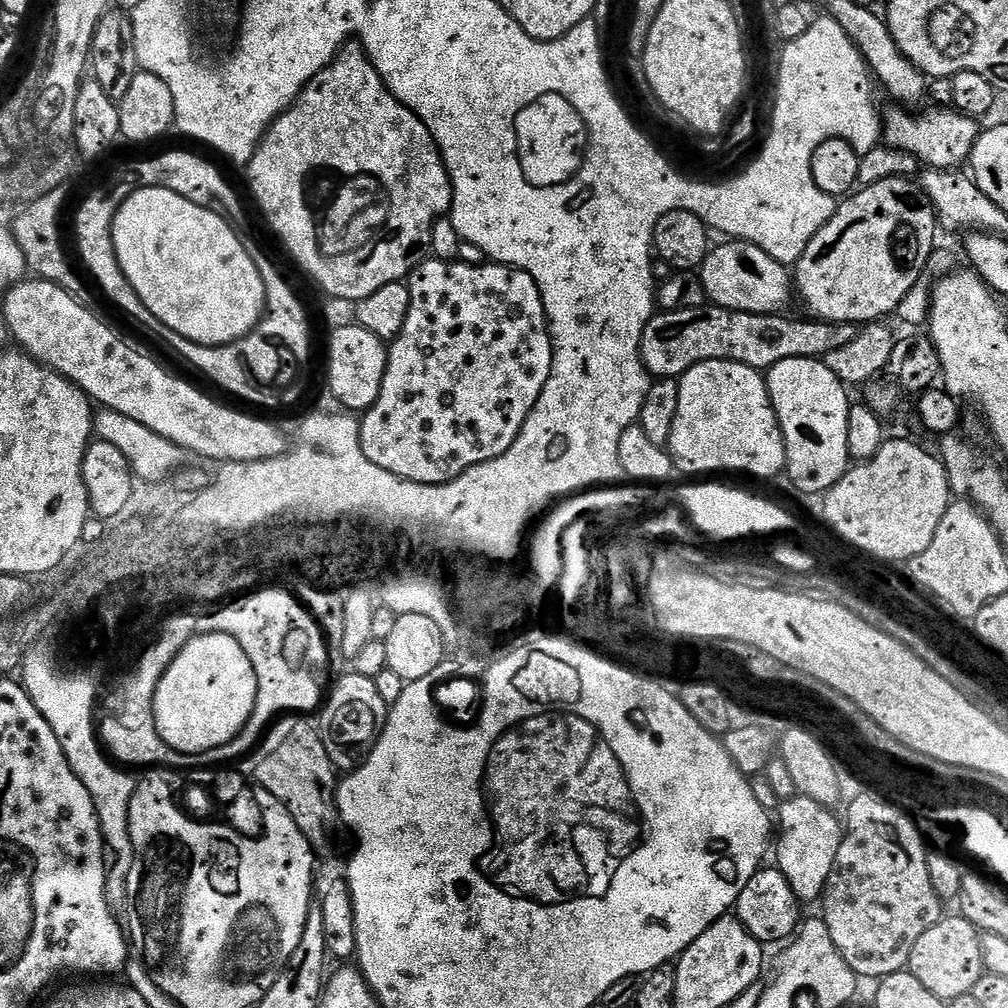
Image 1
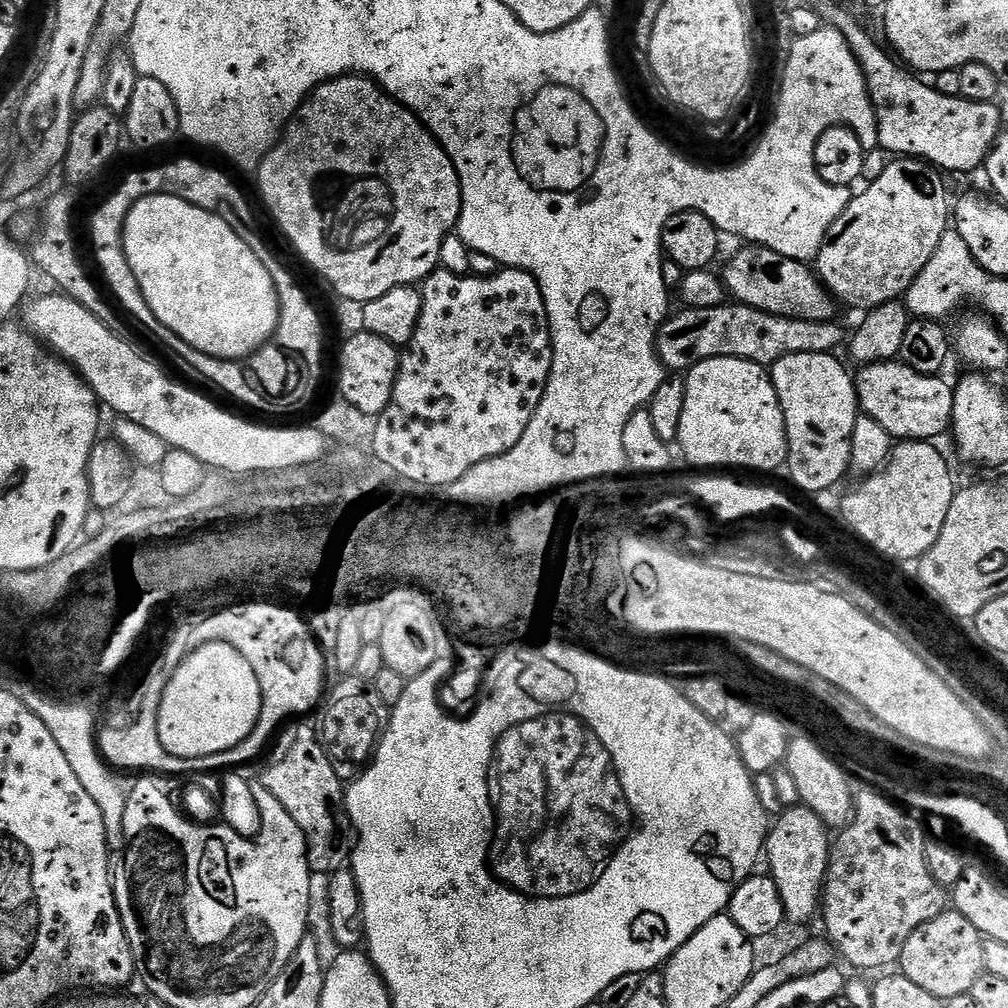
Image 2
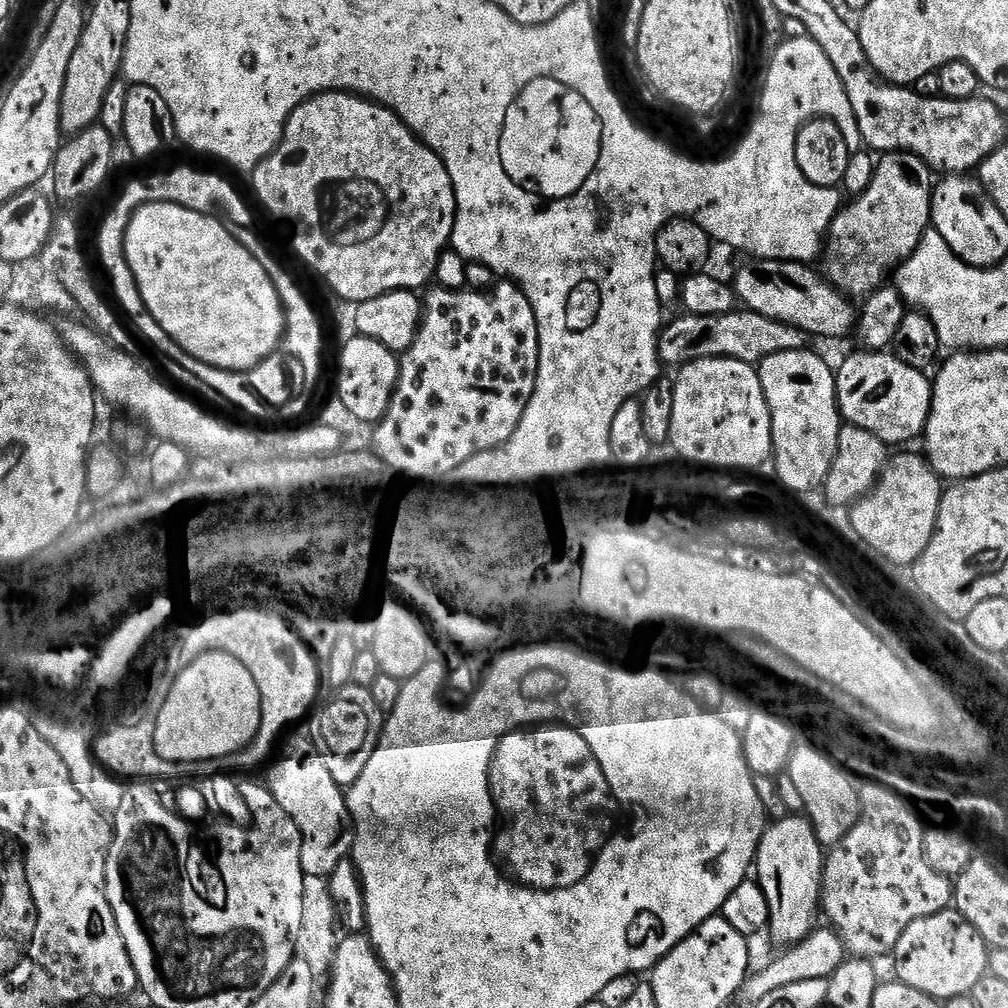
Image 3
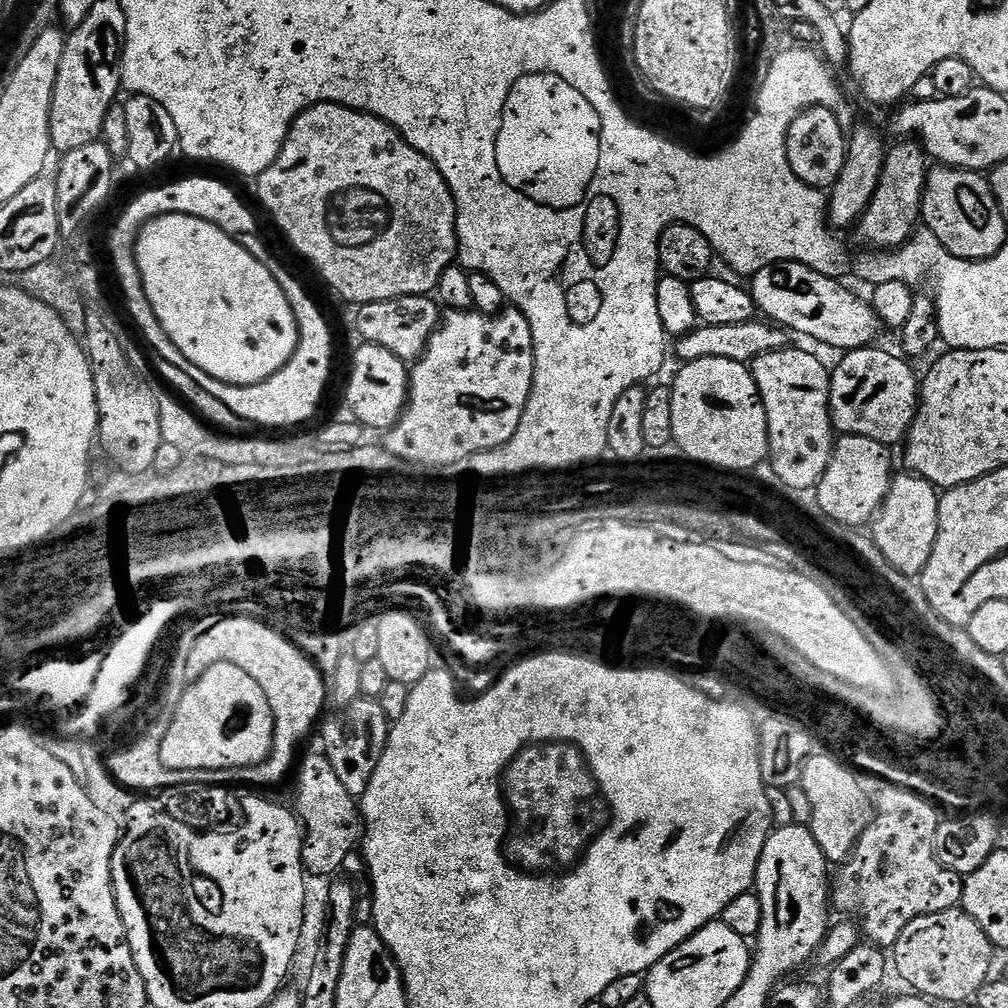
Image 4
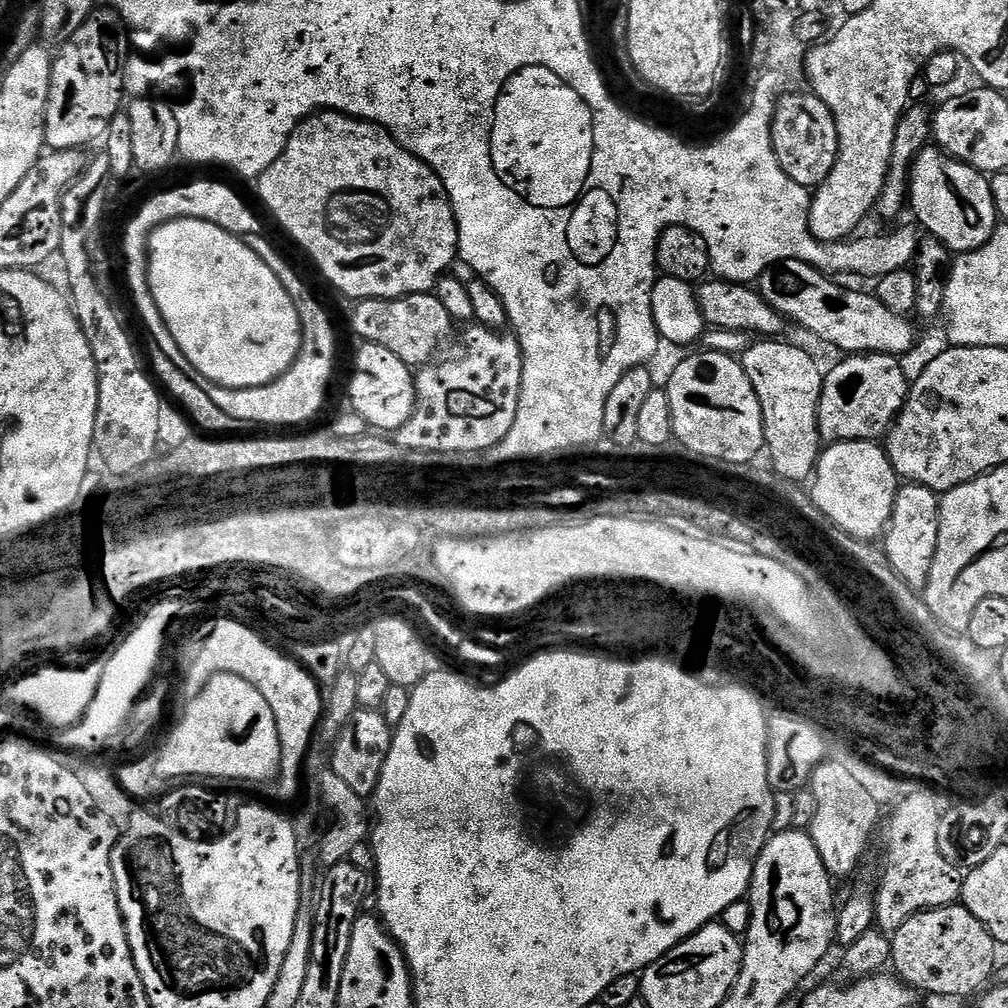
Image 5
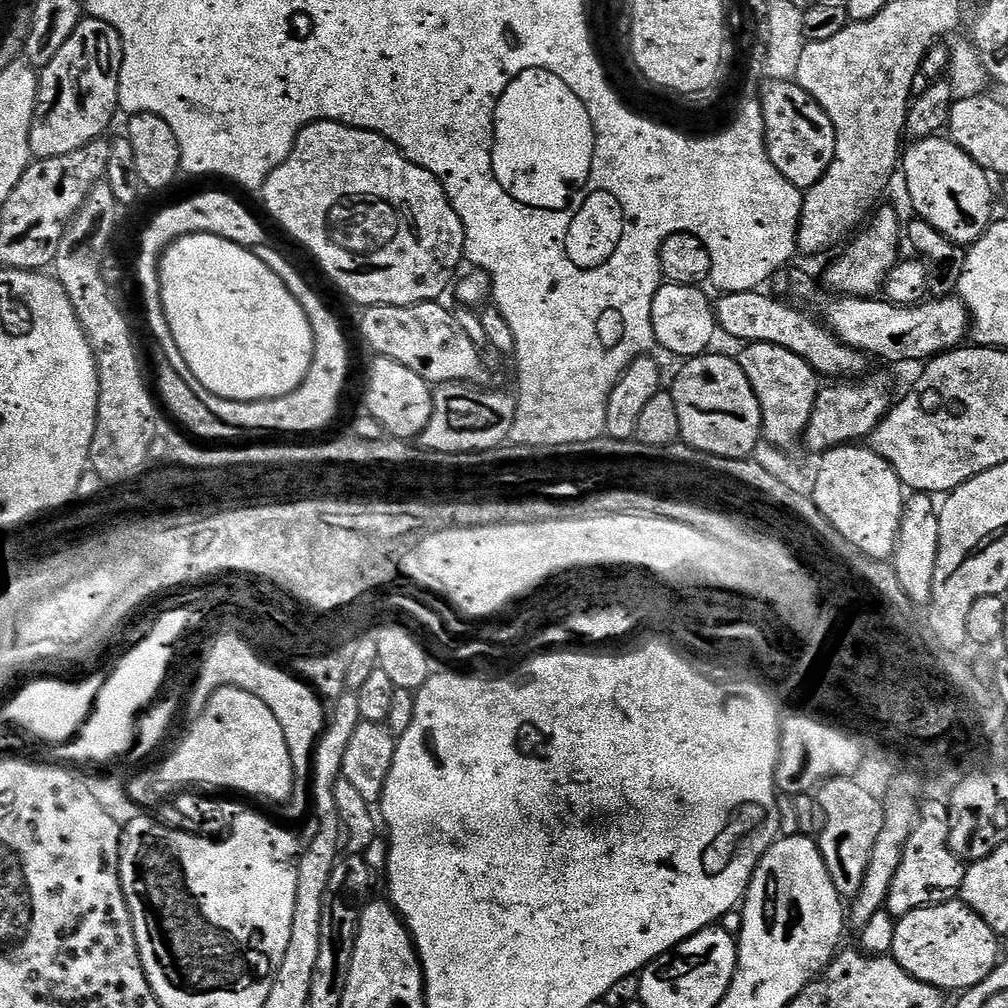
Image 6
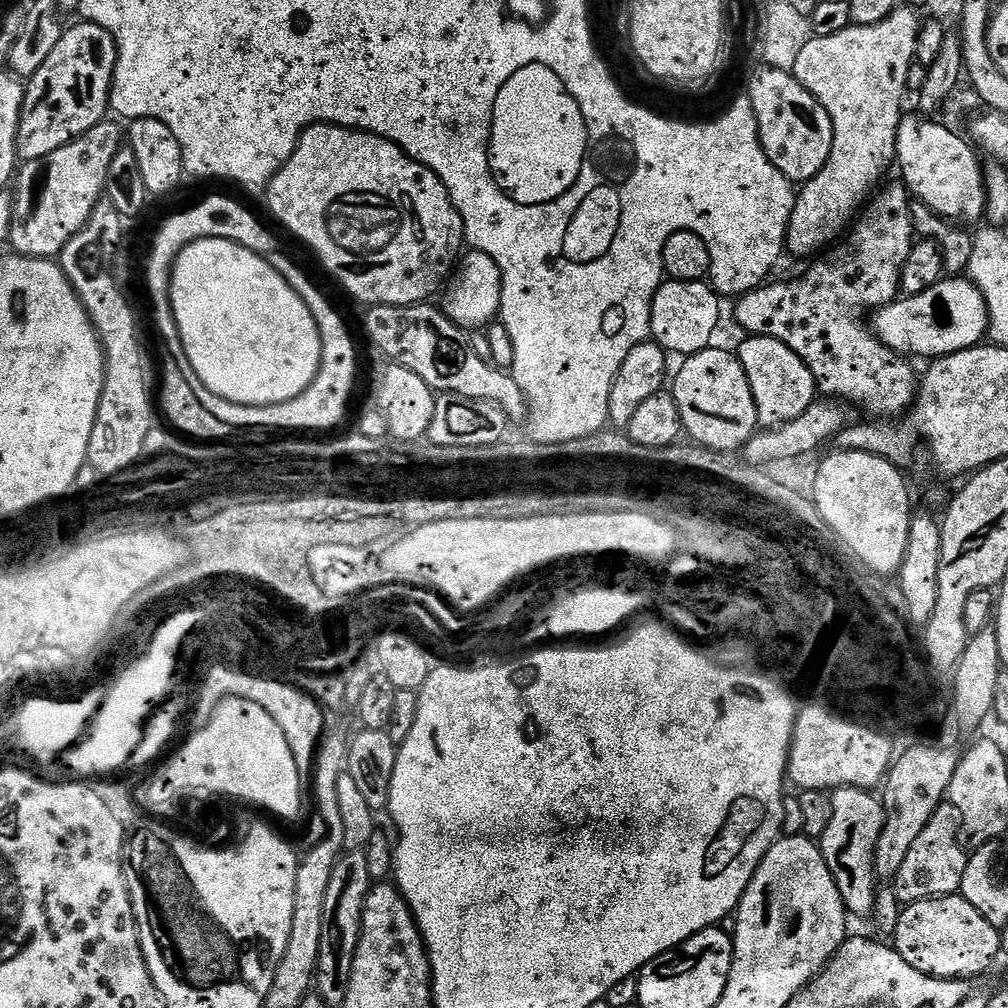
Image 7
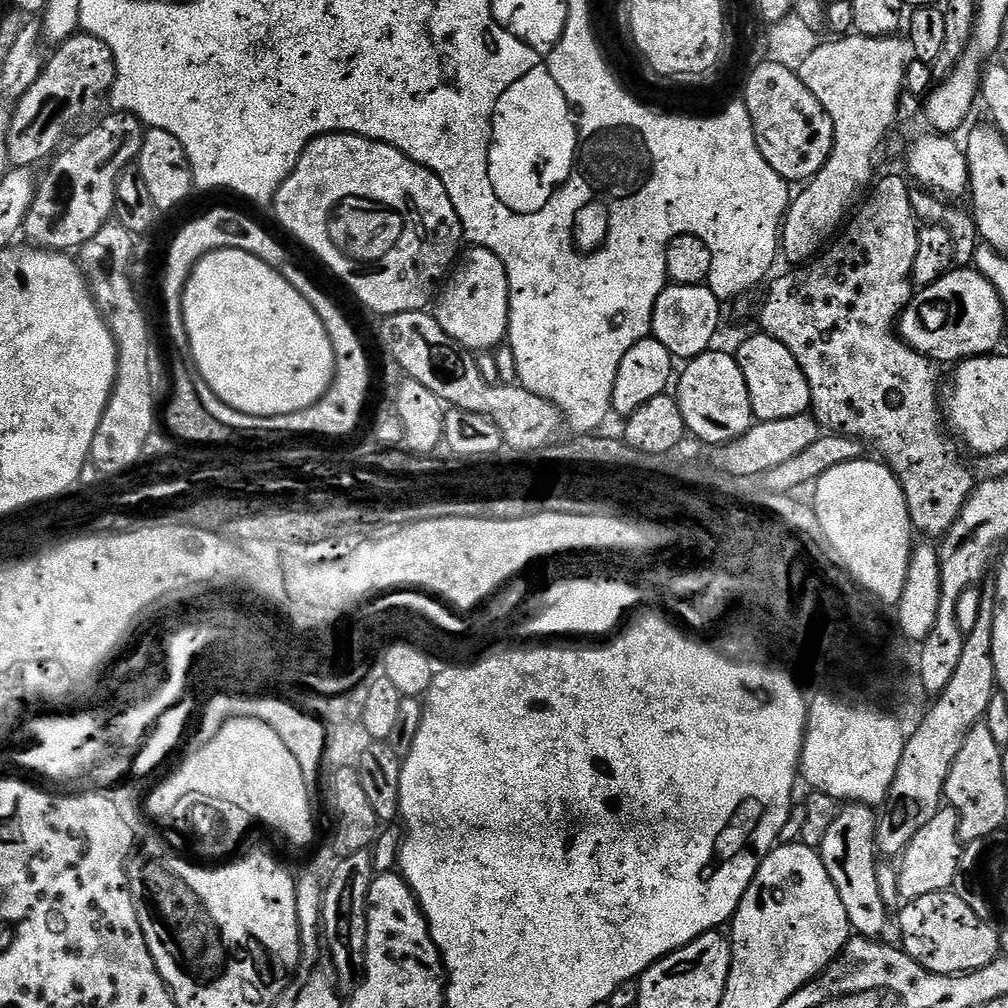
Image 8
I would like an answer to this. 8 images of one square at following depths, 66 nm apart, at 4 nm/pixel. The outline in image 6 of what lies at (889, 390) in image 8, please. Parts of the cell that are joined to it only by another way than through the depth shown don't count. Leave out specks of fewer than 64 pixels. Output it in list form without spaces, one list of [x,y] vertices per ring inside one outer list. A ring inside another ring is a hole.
[[[883,208],[871,217],[872,225],[870,220],[867,227],[843,249],[845,252],[825,270],[824,280],[833,288],[833,293],[872,298],[883,289],[889,270],[897,262],[896,251],[900,248],[900,240],[902,244],[902,220],[900,224],[899,214],[892,208]],[[757,290],[754,292],[726,292],[723,293],[719,297],[721,300],[718,299],[715,301],[714,307],[715,307],[715,314],[716,314],[716,322],[719,328],[719,331],[721,333],[733,336],[736,340],[744,340],[743,342],[747,342],[748,344],[777,344],[778,346],[782,346],[786,350],[790,350],[794,354],[798,354],[799,356],[804,359],[804,361],[807,362],[807,364],[817,372],[821,377],[824,376],[834,376],[830,378],[852,378],[855,377],[857,374],[860,374],[858,372],[862,371],[864,368],[864,360],[866,361],[865,353],[860,351],[857,348],[852,348],[848,345],[848,343],[844,343],[839,339],[839,337],[836,336],[835,332],[832,331],[831,328],[825,326],[819,319],[811,320],[810,317],[807,316],[806,313],[803,312],[803,307],[797,306],[795,303],[789,302],[787,299],[784,298],[777,298],[775,295],[769,294],[767,291],[764,290]]]

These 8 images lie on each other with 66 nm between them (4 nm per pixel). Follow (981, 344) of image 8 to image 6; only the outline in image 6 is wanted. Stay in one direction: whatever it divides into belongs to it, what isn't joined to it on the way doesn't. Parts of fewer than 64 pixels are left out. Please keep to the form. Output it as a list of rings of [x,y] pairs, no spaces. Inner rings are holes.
[[[840,294],[832,299],[836,300],[830,301],[824,308],[823,319],[827,327],[850,347],[859,349],[869,357],[881,356],[892,364],[900,364],[903,360],[927,362],[941,352],[961,347],[970,332],[968,307],[955,295],[928,298],[913,308],[890,304],[884,298]]]

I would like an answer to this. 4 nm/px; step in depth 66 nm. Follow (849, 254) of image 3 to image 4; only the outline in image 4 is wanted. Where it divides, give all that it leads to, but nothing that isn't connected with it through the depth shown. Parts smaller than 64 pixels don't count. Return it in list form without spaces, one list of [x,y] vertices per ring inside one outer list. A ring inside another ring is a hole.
[[[904,138],[887,149],[884,169],[874,198],[858,221],[860,236],[876,250],[891,250],[907,244],[921,223],[921,208],[930,171],[930,157],[915,139]]]

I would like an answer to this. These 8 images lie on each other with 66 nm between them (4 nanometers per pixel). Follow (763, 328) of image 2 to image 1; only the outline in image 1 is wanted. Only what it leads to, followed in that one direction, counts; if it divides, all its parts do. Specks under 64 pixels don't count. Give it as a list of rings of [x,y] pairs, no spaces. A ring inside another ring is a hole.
[[[705,306],[677,312],[657,311],[640,341],[640,356],[656,378],[679,378],[696,364],[729,360],[757,370],[767,370],[786,358],[814,358],[834,354],[856,337],[857,325],[815,318],[791,320],[788,314],[754,314],[729,308]]]

